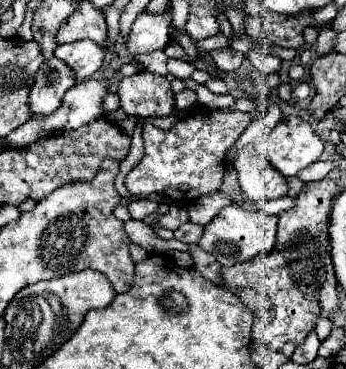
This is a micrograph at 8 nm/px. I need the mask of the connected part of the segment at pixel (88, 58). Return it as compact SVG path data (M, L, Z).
M75 41L59 45L55 49L55 57L71 67L77 81L83 81L89 79L101 67L105 51L99 49L99 45L95 45L93 41Z

